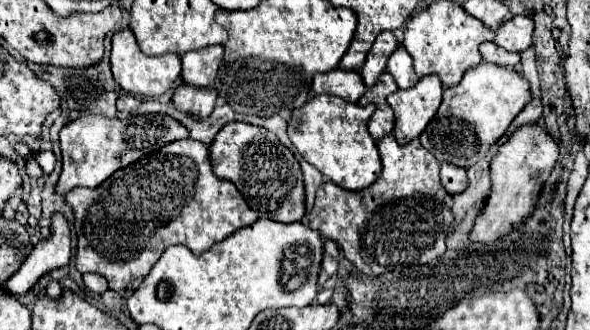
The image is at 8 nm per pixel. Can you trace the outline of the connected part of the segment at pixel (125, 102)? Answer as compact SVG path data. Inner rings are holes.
M119 97L119 101L117 101L117 111L121 111L121 113L131 113L131 111L135 111L137 107L139 107L141 101L139 99L135 99L135 97Z

